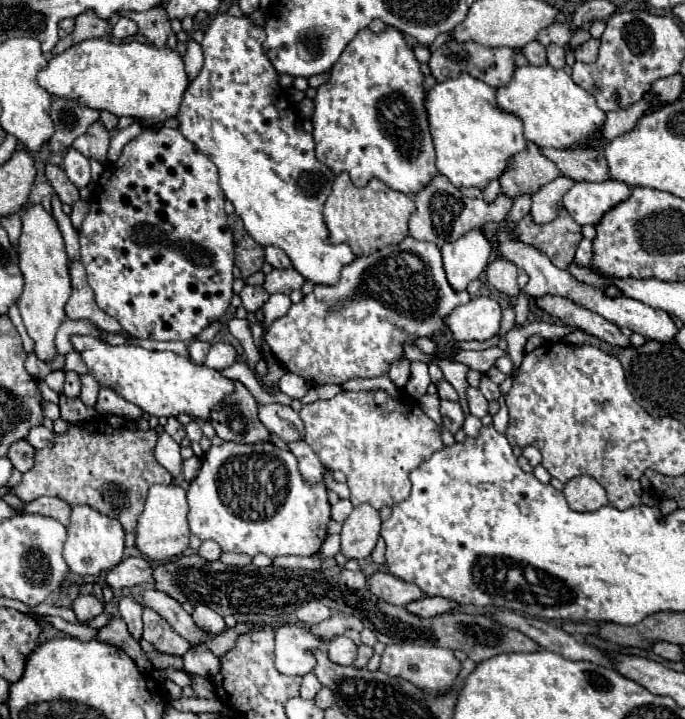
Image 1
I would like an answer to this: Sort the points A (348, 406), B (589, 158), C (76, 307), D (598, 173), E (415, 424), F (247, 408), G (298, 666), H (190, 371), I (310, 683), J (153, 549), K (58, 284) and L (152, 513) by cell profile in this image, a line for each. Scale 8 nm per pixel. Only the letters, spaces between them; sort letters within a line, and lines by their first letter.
A E
B D
C
F
G
H
I
J L
K

